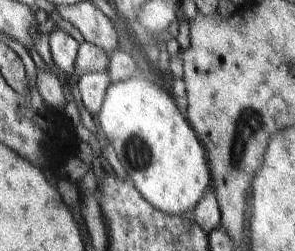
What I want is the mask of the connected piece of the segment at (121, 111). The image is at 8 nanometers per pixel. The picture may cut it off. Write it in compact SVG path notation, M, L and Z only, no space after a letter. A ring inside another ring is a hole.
M151 76L111 83L98 117L107 141L112 144L130 180L150 205L173 216L193 211L198 200L209 189L211 175L205 149L189 121L178 110L172 95L158 86Z

